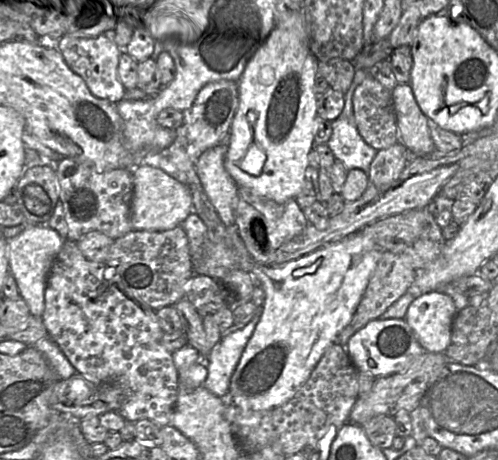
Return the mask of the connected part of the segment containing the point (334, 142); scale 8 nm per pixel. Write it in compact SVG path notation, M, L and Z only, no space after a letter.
M374 66L369 70L356 69L354 79L348 91L345 93L344 107L341 114L332 121L332 135L327 142L328 147L332 150L336 160L341 161L348 170L351 169L360 169L365 173L368 173L370 165L377 154L377 150L369 146L361 137L357 130L355 123L352 98L353 94L358 87L358 85L368 76L373 76L384 88L389 92L398 85L397 81L393 78L386 77L381 74L377 67Z

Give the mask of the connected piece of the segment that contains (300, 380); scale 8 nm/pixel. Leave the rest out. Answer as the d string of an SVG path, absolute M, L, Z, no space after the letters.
M355 233L342 240L332 242L315 251L303 255L297 259L291 260L283 265L261 265L257 262L251 271L254 279L261 285L264 291L264 303L261 307L260 320L257 323L254 332L249 339L241 358L232 374L229 386L228 397L232 401L242 408L250 408L254 411L271 411L283 404L287 403L297 391L302 387L302 385L308 380L313 369L323 356L326 349L335 344L340 332L350 323L353 314L365 292L368 285L370 276L372 275L377 260L379 258L379 249L375 248L370 239L362 235L361 233Z

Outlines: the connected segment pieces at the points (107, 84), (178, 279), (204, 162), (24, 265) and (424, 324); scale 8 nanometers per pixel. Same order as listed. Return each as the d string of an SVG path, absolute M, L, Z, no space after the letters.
M98 36L89 39L59 38L56 48L67 67L82 78L90 93L101 99L116 103L123 99L124 87L117 76L119 50L113 45L110 36Z
M181 225L164 231L133 229L114 240L105 263L129 297L153 310L184 298L185 284L194 275L188 237Z
M218 144L195 156L198 178L226 226L235 226L235 208L239 199L239 189L234 179L226 171L224 158L227 146Z
M28 225L17 236L7 239L7 253L9 260L9 272L15 278L19 288L20 296L27 303L31 315L41 317L45 306L45 289L47 278L52 264L60 252L66 239L63 239L57 231L47 225Z
M442 291L416 296L406 310L405 320L426 352L445 353L457 309L453 299Z

